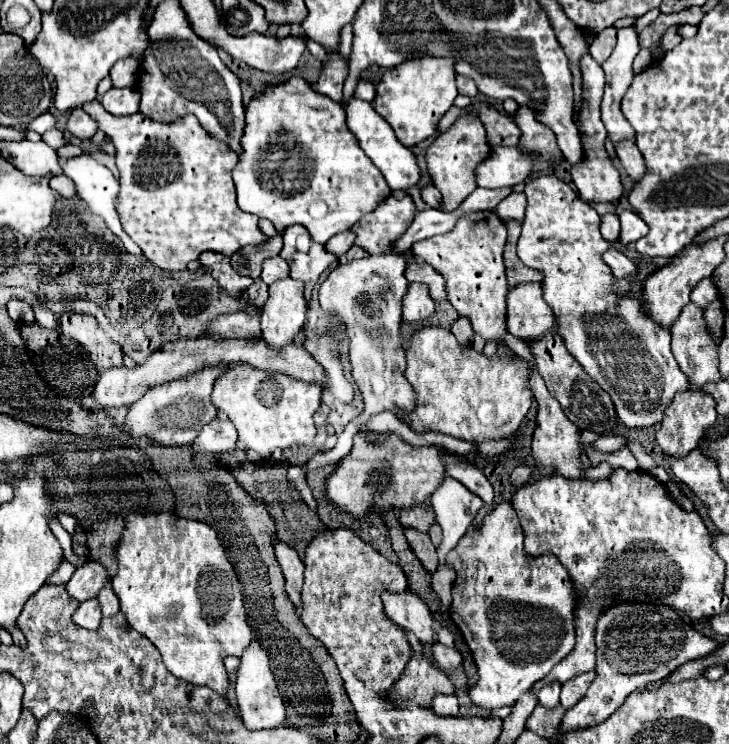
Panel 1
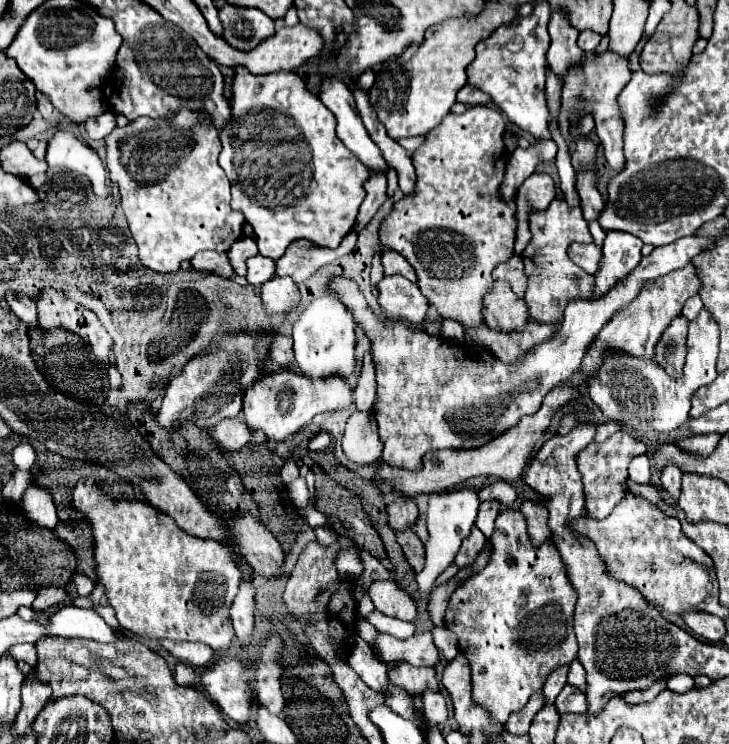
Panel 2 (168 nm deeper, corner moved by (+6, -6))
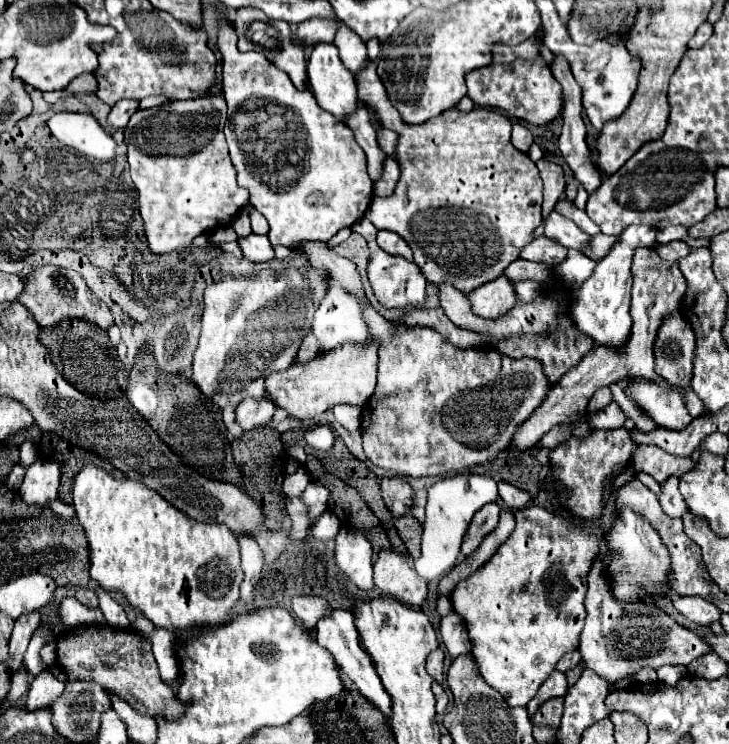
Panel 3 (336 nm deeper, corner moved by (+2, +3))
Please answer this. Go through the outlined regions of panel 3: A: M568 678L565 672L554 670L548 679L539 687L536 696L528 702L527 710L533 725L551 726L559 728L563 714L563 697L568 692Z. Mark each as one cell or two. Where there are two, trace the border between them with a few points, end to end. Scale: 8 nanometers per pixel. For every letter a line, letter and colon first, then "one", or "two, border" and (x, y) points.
A: two, border (562, 698), (548, 698), (532, 716)

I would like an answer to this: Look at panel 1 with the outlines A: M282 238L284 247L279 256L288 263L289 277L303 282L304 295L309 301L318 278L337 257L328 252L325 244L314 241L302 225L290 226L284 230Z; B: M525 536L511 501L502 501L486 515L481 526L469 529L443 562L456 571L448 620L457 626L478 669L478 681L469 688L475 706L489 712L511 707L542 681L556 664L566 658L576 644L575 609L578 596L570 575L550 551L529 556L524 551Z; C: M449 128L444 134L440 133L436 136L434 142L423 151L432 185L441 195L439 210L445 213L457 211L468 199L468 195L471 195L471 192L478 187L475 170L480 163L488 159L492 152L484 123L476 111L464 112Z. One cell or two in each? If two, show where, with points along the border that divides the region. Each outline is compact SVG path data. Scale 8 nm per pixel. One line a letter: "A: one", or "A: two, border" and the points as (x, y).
A: one
B: one
C: one

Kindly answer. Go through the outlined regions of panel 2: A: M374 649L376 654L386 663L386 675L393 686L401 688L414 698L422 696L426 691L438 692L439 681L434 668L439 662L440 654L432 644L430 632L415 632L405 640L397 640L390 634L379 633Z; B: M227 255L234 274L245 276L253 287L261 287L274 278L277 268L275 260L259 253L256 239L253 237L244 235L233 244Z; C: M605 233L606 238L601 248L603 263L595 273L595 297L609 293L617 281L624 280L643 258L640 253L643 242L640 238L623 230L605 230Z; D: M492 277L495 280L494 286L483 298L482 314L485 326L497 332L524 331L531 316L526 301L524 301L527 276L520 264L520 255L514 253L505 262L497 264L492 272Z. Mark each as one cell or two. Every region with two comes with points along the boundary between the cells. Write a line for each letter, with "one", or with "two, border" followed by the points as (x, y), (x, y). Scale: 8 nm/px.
A: two, border (387, 665), (405, 660), (413, 665), (434, 667)
B: two, border (258, 253), (251, 256), (245, 262), (245, 276)
C: one
D: two, border (495, 281), (502, 279), (518, 296), (523, 297)

